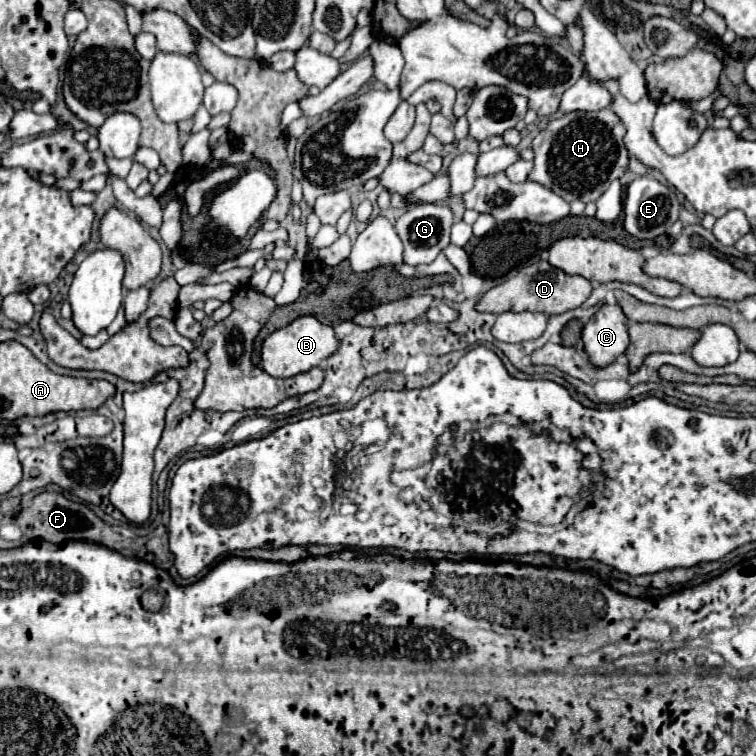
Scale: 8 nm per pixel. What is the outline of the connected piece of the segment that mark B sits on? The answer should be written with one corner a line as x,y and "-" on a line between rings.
311,315
299,317
293,323
285,325
283,329
271,333
265,343
263,343
263,351
261,351
261,359
263,359
263,369
271,375
271,377
295,377
299,373
305,373
313,367
317,367
323,359
327,359
329,355
333,355
339,349
339,339
335,337
333,327
323,325
321,321
317,321

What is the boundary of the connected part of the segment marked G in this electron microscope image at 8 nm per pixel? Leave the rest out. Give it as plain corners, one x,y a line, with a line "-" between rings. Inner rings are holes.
423,203
409,207
395,223
395,231
403,241
405,247
405,263
419,265
419,263
431,263
447,245
449,245
449,231
453,225
453,213
447,207

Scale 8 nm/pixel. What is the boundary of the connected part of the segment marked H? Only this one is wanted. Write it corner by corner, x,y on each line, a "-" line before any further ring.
611,109
595,113
573,111
551,121
533,139
535,167
529,179
549,187
569,203
575,199
581,199
583,203
597,201
607,191
609,183
619,179
627,169
629,153
623,143
623,129
623,123

